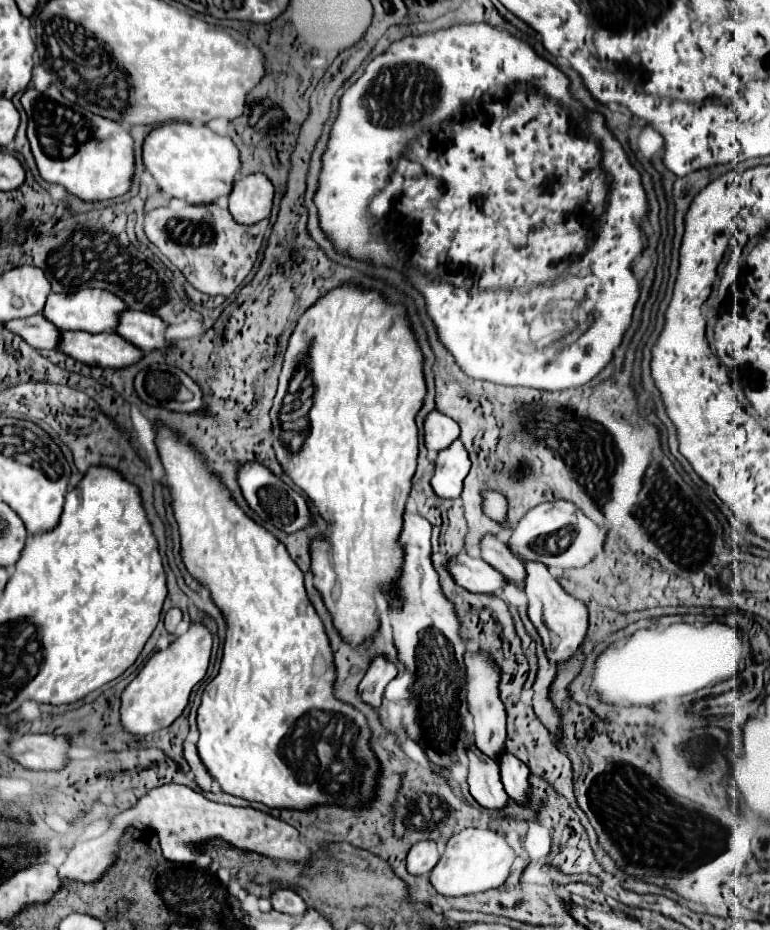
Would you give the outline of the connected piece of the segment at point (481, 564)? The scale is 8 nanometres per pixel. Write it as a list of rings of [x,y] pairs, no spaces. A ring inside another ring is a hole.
[[[467,553],[451,557],[447,561],[447,571],[459,587],[471,593],[495,593],[497,589],[507,585],[503,577],[499,577],[499,571],[495,571],[483,559],[469,557]]]

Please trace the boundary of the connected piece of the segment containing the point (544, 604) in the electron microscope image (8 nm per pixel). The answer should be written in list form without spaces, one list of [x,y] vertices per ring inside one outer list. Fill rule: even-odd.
[[[525,563],[527,565],[527,581],[525,581],[525,593],[529,599],[529,619],[535,625],[545,655],[551,665],[563,665],[567,663],[581,647],[587,635],[587,605],[575,597],[571,597],[559,583],[557,579],[551,577],[547,567],[543,563]]]

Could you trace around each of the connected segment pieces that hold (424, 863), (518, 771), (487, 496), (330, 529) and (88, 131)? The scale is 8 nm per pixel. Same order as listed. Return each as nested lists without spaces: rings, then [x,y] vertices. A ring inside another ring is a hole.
[[[431,841],[417,843],[407,855],[407,871],[411,875],[427,875],[439,861],[437,845]]]
[[[503,749],[497,755],[497,765],[501,771],[501,783],[507,791],[507,795],[511,799],[515,799],[517,803],[525,803],[527,801],[527,777],[529,777],[529,767],[525,763],[521,763],[515,755],[511,755],[507,749]]]
[[[485,491],[483,499],[485,499],[485,503],[483,503],[485,513],[491,519],[503,523],[505,521],[505,513],[507,513],[507,501],[503,499],[503,495],[497,495],[495,491]]]
[[[343,285],[343,287],[335,287],[331,291],[327,291],[321,299],[317,299],[297,321],[297,327],[293,331],[293,335],[289,337],[289,347],[285,351],[285,361],[283,361],[283,369],[279,375],[279,389],[277,395],[273,399],[273,407],[271,407],[271,421],[273,421],[273,449],[277,453],[277,461],[281,463],[283,471],[293,479],[295,485],[299,485],[307,497],[317,505],[321,517],[327,521],[327,529],[323,531],[321,539],[313,541],[311,547],[315,547],[315,551],[311,551],[311,567],[315,573],[315,587],[321,591],[323,601],[327,605],[327,609],[333,615],[335,627],[339,629],[339,633],[349,641],[349,643],[361,643],[363,639],[369,639],[373,635],[373,631],[379,627],[379,619],[377,619],[377,603],[375,603],[375,595],[381,593],[385,597],[391,597],[391,587],[393,581],[399,575],[399,567],[401,567],[401,559],[403,559],[403,551],[397,543],[399,531],[401,531],[401,519],[403,519],[403,511],[405,511],[405,503],[411,491],[411,477],[417,469],[417,439],[419,439],[419,431],[415,425],[415,417],[423,407],[423,399],[427,393],[427,385],[425,385],[425,375],[423,375],[423,351],[415,339],[413,327],[409,323],[407,317],[407,309],[403,305],[393,305],[387,303],[387,299],[375,291],[375,289],[363,289],[357,285]]]
[[[55,85],[45,93],[27,89],[21,97],[29,117],[27,137],[39,169],[49,183],[63,185],[71,195],[85,203],[101,203],[129,193],[135,175],[135,151],[129,131],[111,119],[91,115],[83,107],[67,101]]]

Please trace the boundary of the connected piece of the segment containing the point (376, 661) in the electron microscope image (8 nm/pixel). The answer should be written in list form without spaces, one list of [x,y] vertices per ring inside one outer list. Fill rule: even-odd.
[[[373,657],[369,663],[369,669],[367,669],[367,675],[363,677],[363,681],[359,685],[361,699],[373,707],[379,707],[385,687],[395,675],[397,675],[397,667],[389,659]]]

